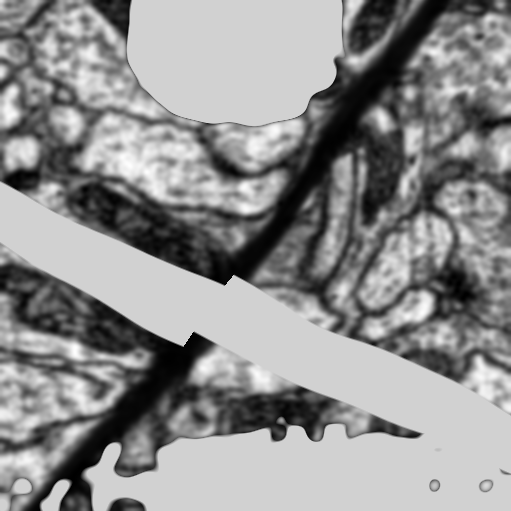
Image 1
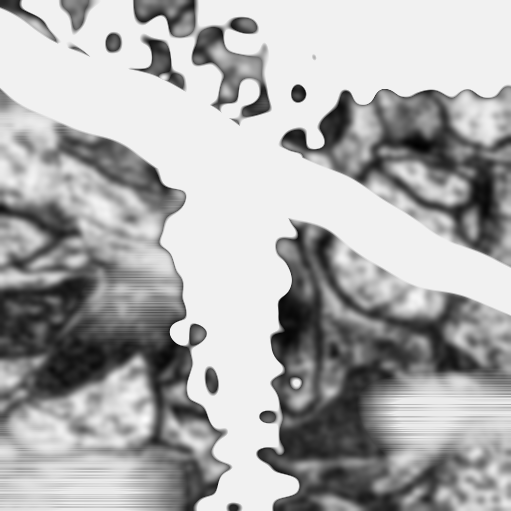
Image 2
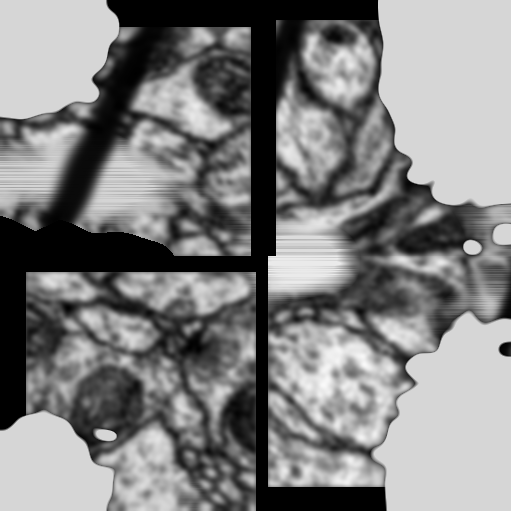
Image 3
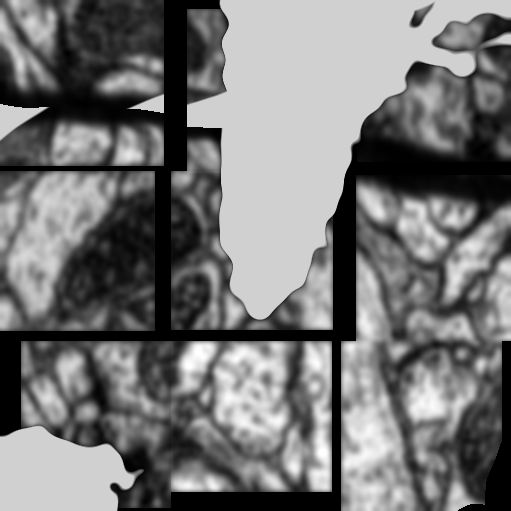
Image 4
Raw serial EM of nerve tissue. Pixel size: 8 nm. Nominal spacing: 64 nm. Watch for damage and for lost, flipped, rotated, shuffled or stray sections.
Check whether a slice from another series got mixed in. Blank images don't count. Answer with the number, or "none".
none

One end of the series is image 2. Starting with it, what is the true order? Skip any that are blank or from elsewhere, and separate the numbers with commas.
2, 4, 1, 3

